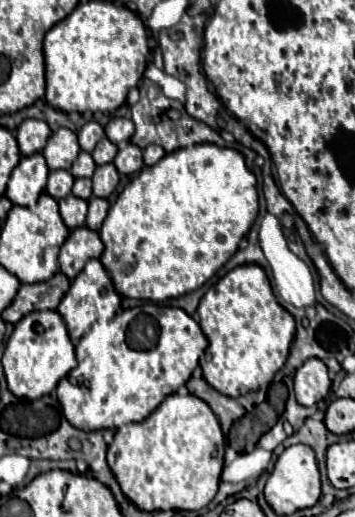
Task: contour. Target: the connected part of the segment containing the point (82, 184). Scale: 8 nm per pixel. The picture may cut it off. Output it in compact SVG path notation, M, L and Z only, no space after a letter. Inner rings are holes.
M76 179L74 187L72 187L72 195L88 201L92 197L92 181L90 179Z

